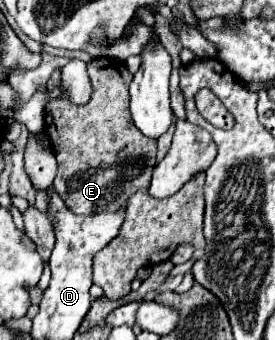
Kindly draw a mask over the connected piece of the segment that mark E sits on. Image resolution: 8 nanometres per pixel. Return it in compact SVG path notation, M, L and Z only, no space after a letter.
M100 58L88 62L92 94L86 104L72 104L66 96L48 102L44 118L44 134L52 142L58 160L54 188L66 206L80 216L96 212L116 212L126 206L136 190L150 186L156 164L156 140L144 138L136 130L128 110L128 84L132 74L124 62L116 58Z

